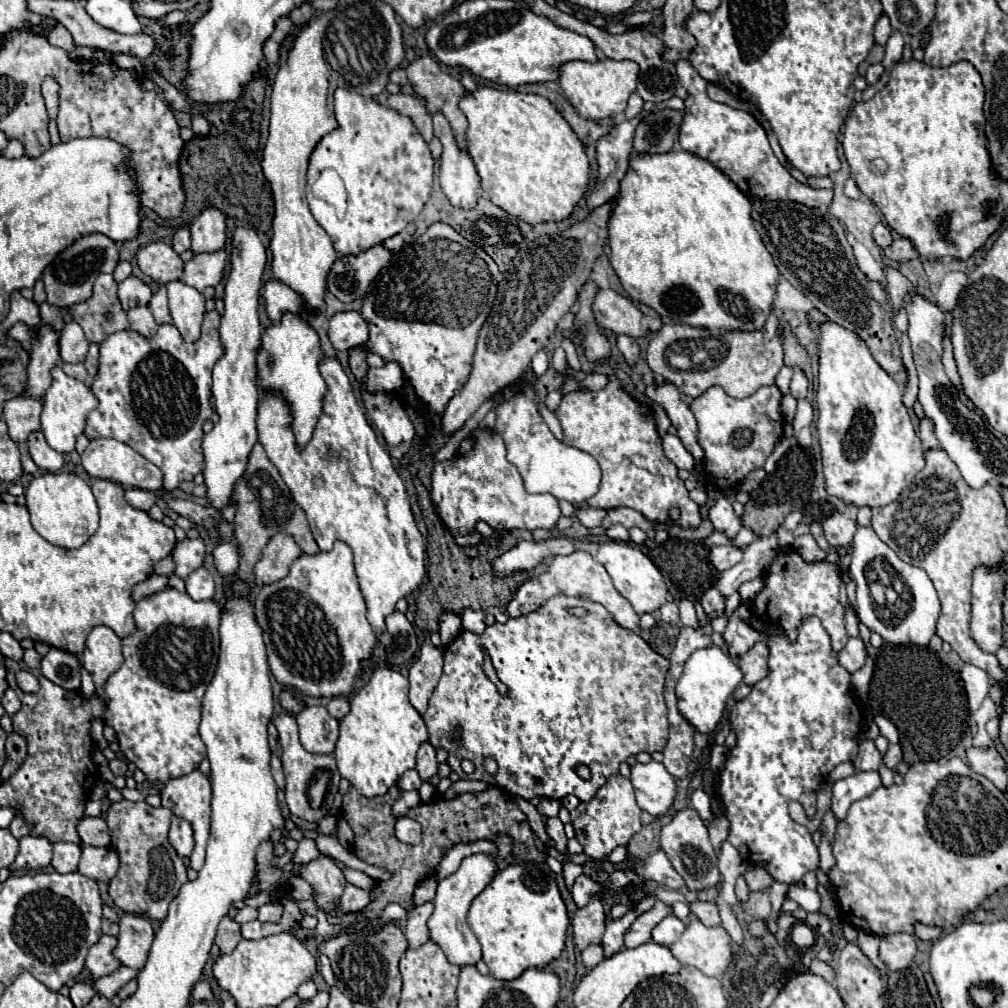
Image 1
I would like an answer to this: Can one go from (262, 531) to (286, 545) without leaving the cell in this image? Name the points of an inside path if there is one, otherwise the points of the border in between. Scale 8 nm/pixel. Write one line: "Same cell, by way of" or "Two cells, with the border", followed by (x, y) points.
Two cells, with the border (256, 589), (253, 567), (260, 559), (264, 546), (270, 541), (272, 536), (279, 534), (292, 535), (303, 553)

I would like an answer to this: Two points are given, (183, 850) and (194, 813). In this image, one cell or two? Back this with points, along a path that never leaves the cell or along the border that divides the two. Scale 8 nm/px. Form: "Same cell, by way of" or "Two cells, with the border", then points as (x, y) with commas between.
Two cells, with the border (173, 815), (176, 815), (180, 818), (184, 818), (184, 820), (187, 820), (192, 825), (195, 840), (195, 848), (193, 849), (192, 855), (190, 857)

